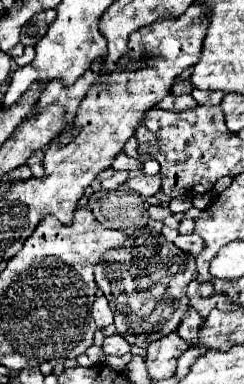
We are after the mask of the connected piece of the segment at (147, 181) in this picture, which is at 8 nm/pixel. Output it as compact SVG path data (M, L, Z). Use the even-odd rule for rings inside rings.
M139 175L139 177L127 179L127 185L133 191L137 191L137 193L141 193L145 197L151 197L161 189L161 177L159 175Z

